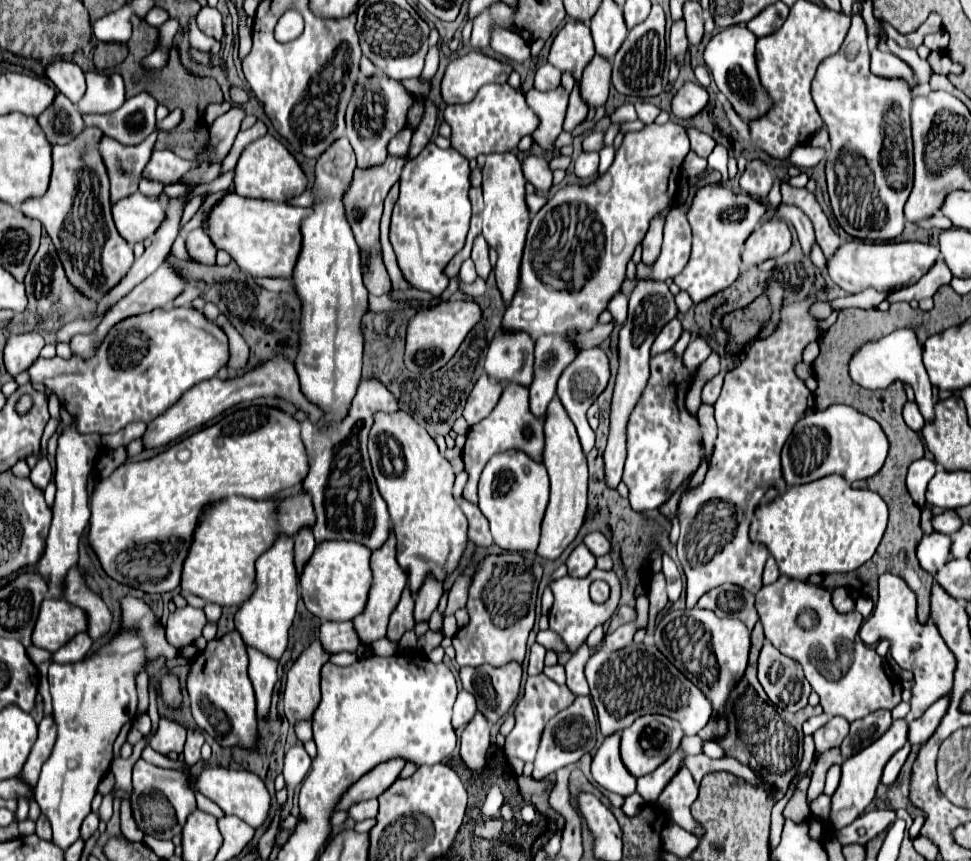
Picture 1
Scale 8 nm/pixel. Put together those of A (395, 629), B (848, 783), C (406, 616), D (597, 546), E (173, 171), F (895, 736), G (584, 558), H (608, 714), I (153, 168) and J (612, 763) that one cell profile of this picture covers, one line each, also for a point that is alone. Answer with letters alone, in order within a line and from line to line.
A C
B F
D
E I
G
H
J

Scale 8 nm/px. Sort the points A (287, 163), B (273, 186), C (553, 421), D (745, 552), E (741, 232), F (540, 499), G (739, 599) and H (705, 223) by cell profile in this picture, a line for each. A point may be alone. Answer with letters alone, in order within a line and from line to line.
A B
C
D
E H
F
G

